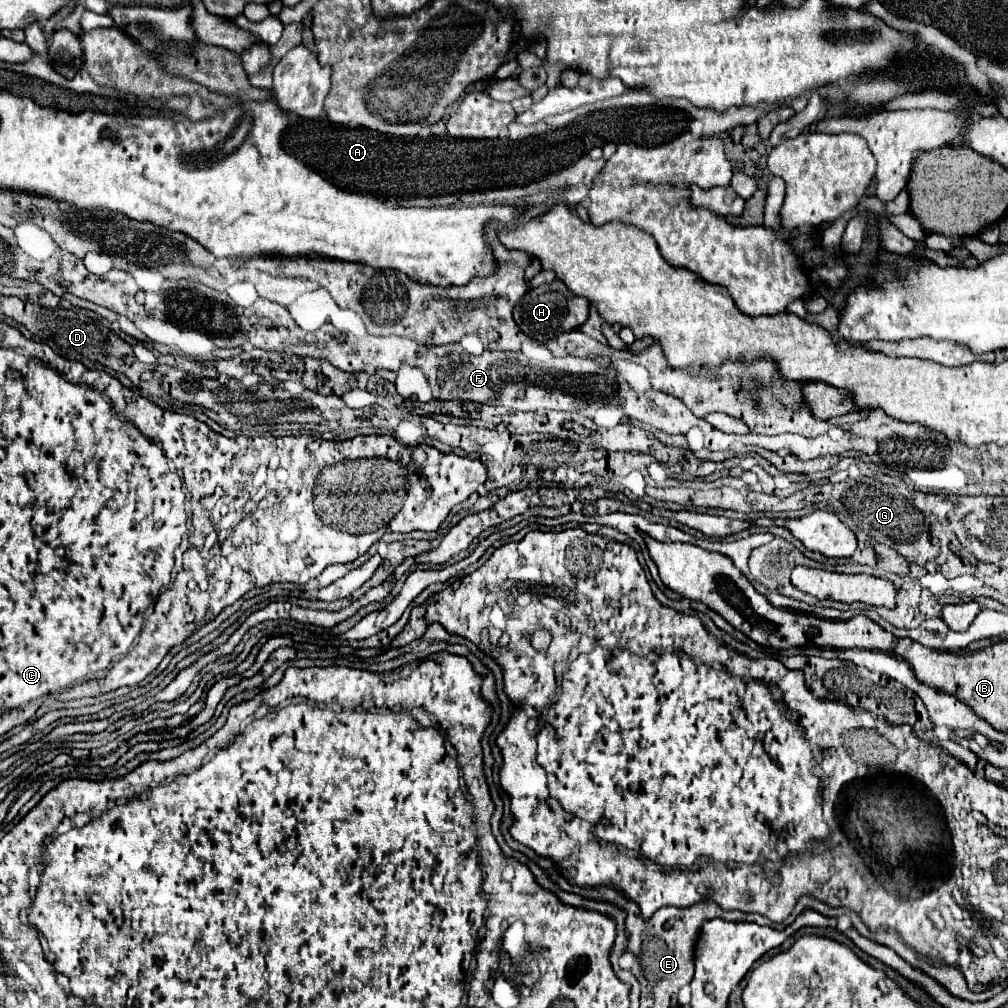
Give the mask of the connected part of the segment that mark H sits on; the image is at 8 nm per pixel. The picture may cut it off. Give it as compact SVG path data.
M559 279L553 283L541 285L537 289L529 289L527 295L515 305L515 311L513 311L515 323L521 327L521 331L525 331L529 337L533 337L539 343L545 343L567 331L577 329L583 321L587 321L587 315L589 315L589 301L585 297L573 295Z

